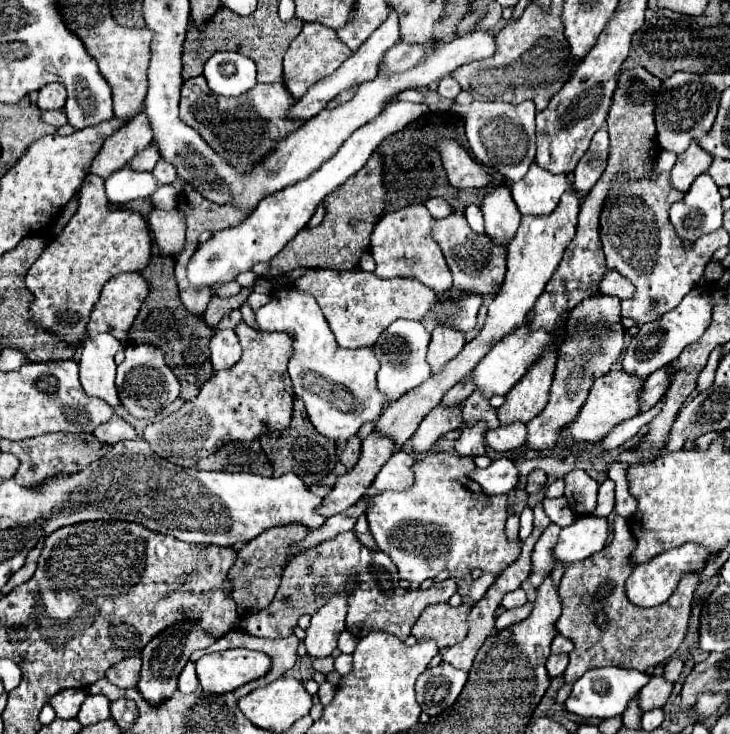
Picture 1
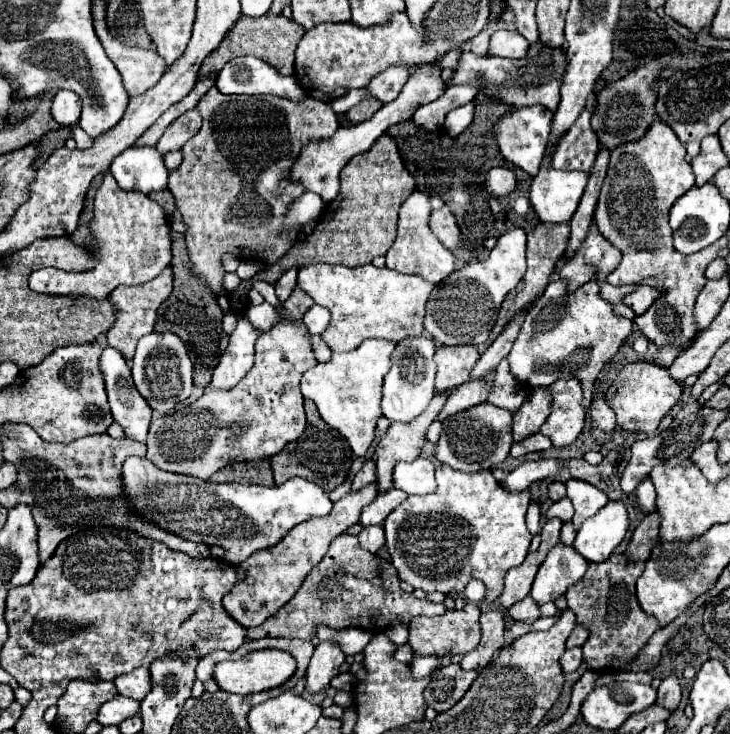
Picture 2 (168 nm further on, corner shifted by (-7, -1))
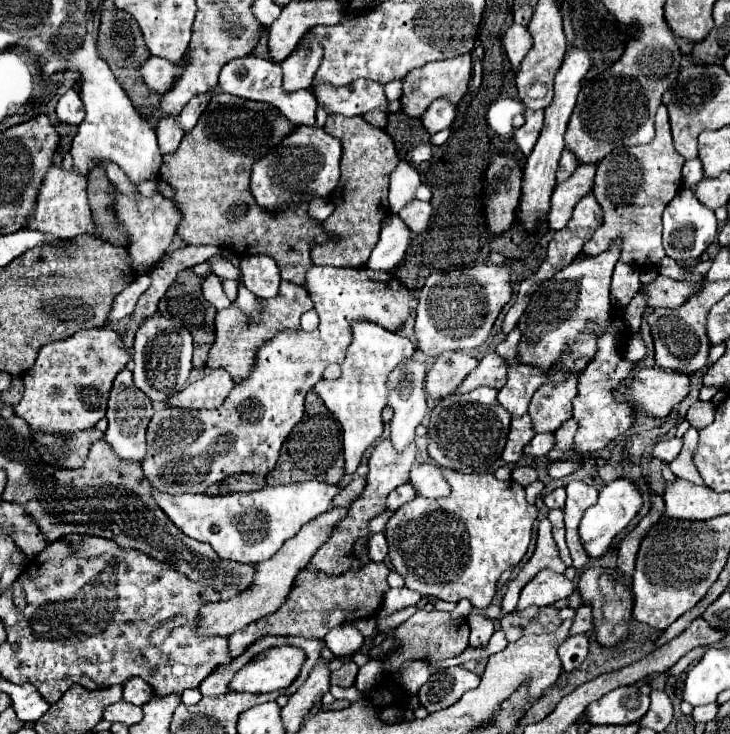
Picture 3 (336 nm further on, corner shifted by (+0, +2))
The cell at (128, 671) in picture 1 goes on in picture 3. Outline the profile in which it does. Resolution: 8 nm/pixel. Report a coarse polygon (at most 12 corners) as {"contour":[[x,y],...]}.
{"contour":[[144,680],[124,684],[124,700],[142,706],[154,696]]}

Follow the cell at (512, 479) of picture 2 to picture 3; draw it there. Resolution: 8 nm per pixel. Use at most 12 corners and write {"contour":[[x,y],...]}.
{"contour":[[558,460],[548,466],[552,478],[576,472],[578,462]]}

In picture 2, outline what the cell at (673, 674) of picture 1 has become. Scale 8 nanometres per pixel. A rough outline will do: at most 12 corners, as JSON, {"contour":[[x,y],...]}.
{"contour":[[667,675],[657,689],[657,703],[675,711],[681,701],[679,677]]}

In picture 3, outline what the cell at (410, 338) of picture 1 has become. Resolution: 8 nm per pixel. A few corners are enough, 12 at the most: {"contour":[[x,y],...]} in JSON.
{"contour":[[418,358],[390,374],[390,440],[414,442],[426,416],[426,364]]}

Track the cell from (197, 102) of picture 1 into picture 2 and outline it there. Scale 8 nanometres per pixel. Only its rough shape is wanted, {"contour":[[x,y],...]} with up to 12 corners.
{"contour":[[223,95],[169,173],[191,271],[219,297],[221,257],[271,265],[305,191],[303,147],[329,103]]}

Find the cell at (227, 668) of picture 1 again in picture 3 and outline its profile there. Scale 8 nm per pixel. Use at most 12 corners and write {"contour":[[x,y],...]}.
{"contour":[[294,646],[260,652],[230,682],[234,692],[274,692],[300,674]]}

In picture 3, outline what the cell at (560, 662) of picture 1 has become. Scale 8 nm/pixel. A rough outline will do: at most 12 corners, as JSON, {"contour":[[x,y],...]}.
{"contour":[[588,634],[570,636],[558,656],[564,670],[578,668],[588,656]]}

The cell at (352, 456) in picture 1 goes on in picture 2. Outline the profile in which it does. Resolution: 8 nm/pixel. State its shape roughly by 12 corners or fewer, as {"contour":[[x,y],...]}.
{"contour":[[367,459],[353,477],[353,491],[375,479],[375,461]]}

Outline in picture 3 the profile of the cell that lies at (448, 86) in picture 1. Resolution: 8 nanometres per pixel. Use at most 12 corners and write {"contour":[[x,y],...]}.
{"contour":[[436,100],[422,124],[430,134],[452,126],[456,108],[448,100]]}

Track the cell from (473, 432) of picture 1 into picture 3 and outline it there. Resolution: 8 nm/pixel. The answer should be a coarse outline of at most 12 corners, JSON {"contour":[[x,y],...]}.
{"contour":[[496,388],[442,398],[428,454],[462,474],[494,472],[512,416]]}

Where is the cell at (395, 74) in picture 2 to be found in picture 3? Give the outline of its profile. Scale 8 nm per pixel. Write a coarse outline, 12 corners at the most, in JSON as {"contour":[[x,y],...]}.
{"contour":[[358,78],[312,88],[328,114],[362,116],[386,108],[382,84]]}

